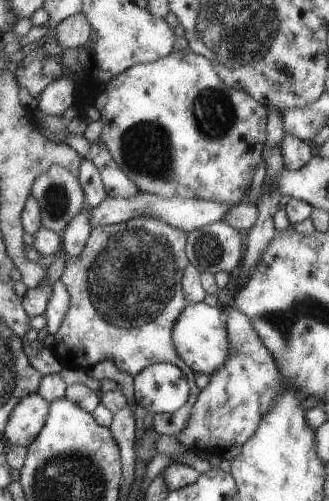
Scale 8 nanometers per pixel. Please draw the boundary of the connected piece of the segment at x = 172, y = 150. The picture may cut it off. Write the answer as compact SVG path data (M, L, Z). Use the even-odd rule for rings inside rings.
M187 48L173 49L155 62L126 68L104 86L103 93L107 93L107 102L100 111L103 128L99 138L141 192L218 203L244 200L255 167L263 160L268 110L244 90L226 85L211 60Z

